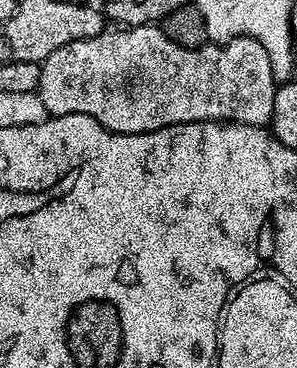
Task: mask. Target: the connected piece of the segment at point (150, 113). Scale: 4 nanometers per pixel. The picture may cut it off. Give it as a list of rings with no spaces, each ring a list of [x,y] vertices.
[[[148,25],[145,27],[129,27],[126,29],[105,29],[97,37],[89,37],[88,39],[82,39],[81,41],[73,41],[69,45],[61,45],[61,49],[57,49],[57,53],[49,53],[49,57],[43,60],[41,64],[41,81],[39,82],[39,96],[41,101],[45,101],[45,109],[48,116],[53,115],[68,115],[69,113],[81,113],[85,117],[93,117],[93,121],[97,121],[101,125],[105,125],[105,129],[109,129],[113,133],[149,133],[150,131],[156,131],[162,127],[168,127],[169,125],[181,125],[182,123],[213,123],[216,121],[222,121],[225,123],[244,123],[245,125],[253,125],[254,127],[267,127],[273,117],[273,101],[275,97],[275,88],[277,86],[277,80],[273,73],[273,65],[269,65],[269,53],[265,53],[265,45],[261,45],[261,41],[256,39],[250,39],[244,35],[240,39],[230,39],[228,43],[223,45],[204,45],[201,47],[182,47],[177,45],[173,41],[169,41],[169,37],[165,37],[165,33],[155,25]]]

